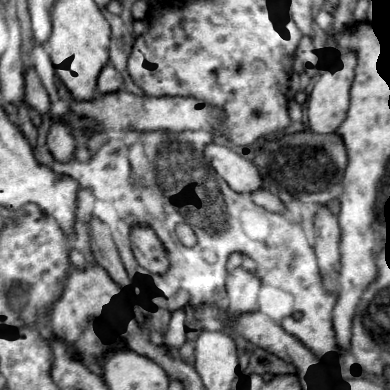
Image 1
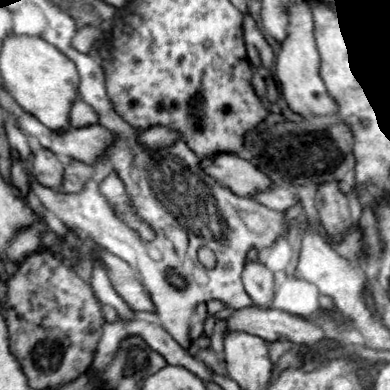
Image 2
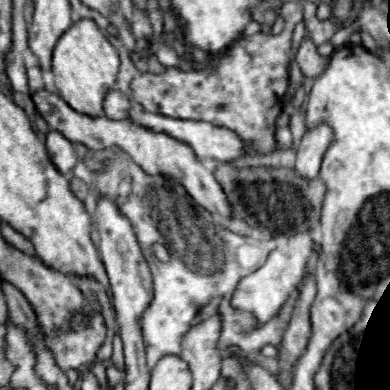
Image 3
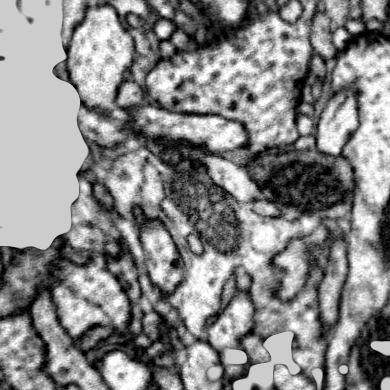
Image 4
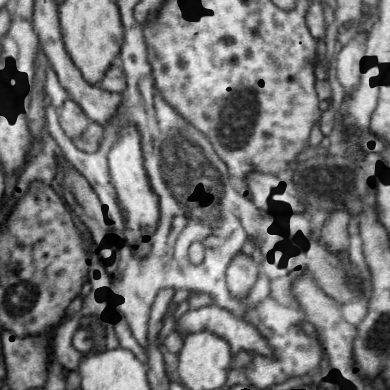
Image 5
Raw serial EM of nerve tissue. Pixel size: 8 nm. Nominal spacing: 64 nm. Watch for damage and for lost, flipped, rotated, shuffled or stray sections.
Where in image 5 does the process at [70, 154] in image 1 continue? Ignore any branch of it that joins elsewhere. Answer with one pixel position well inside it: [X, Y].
[74, 122]

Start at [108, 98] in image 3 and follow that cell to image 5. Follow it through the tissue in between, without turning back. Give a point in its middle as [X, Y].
[114, 81]

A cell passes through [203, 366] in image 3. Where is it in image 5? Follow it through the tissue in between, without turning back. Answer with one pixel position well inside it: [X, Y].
[242, 273]

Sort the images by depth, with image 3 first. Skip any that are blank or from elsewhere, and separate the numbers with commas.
3, 4, 1, 2, 5

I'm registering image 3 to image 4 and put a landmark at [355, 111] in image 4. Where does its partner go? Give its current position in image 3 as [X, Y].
[336, 127]

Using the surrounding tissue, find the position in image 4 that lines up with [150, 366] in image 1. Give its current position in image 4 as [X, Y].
[138, 363]

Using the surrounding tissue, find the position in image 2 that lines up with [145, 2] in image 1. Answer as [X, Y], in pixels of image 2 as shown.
[113, 32]

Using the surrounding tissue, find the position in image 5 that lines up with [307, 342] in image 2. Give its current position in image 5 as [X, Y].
[268, 364]

